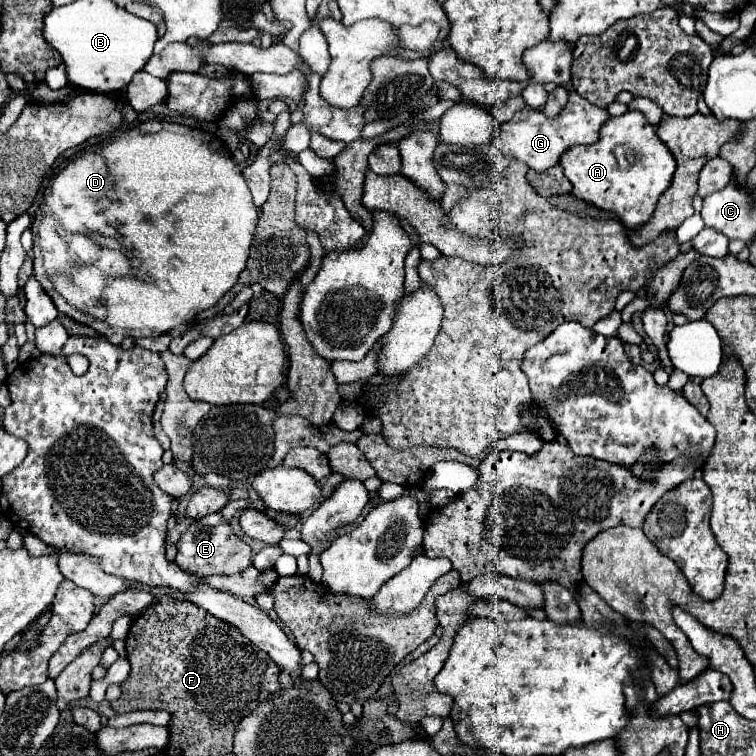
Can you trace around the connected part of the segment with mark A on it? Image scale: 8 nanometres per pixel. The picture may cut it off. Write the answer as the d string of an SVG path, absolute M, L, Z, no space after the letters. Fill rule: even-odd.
M626 111L624 115L610 117L602 125L596 143L568 149L562 155L560 165L572 183L572 195L602 211L616 213L628 229L642 227L652 217L658 197L668 189L676 169L674 155L662 145L656 129L646 123L640 111ZM628 150L636 151L633 163L626 157Z

